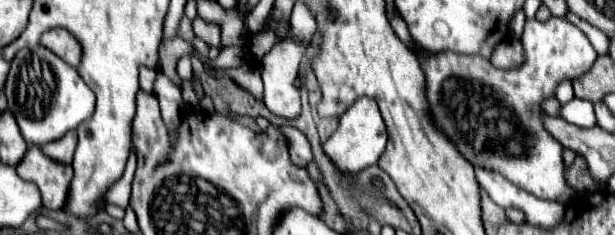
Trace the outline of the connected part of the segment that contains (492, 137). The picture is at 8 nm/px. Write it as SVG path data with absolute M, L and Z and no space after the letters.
M550 17L548 21L538 21L538 19L528 19L526 25L524 25L524 35L522 35L522 45L524 45L524 63L520 67L514 67L514 69L498 69L494 67L486 57L482 55L460 55L460 53L454 53L454 51L440 51L440 53L426 53L426 55L420 55L418 61L420 61L420 67L426 75L426 101L430 105L430 117L434 117L434 125L438 131L442 131L452 143L454 147L462 153L464 159L468 159L474 167L484 167L484 169L490 169L490 171L496 171L496 173L502 173L510 183L514 183L516 187L540 197L540 199L552 199L552 201L558 201L562 205L566 205L576 193L574 189L568 185L566 181L566 165L564 165L564 159L562 159L562 145L558 139L554 139L550 135L550 131L546 131L544 127L544 111L542 111L542 101L548 99L548 97L554 97L554 89L564 81L574 81L576 77L582 77L590 67L592 63L596 61L596 49L590 45L588 37L570 21L566 21L564 17Z

